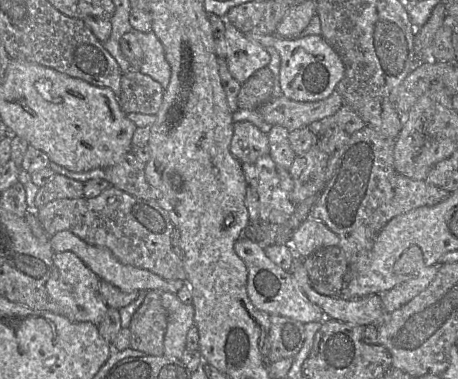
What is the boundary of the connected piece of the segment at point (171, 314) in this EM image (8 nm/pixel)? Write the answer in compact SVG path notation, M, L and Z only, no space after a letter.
M162 292L161 303L167 312L167 326L163 339L163 356L181 359L188 330L194 325L192 304L182 303L170 292Z

